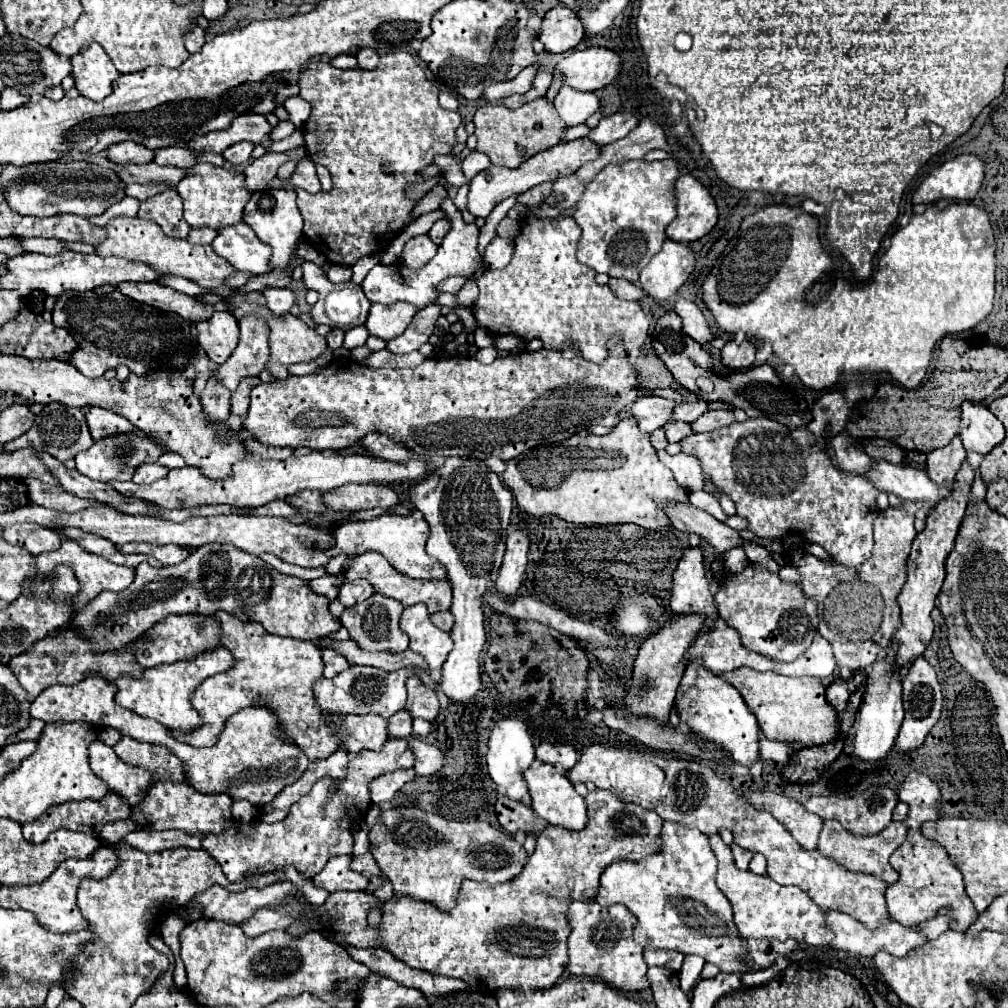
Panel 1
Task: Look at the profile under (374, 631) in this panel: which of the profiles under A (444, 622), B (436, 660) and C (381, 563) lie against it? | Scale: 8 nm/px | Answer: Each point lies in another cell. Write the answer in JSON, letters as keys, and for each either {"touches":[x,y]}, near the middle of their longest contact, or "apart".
{"A":"apart","B":{"touches":[401,629]},"C":{"touches":[390,597]}}

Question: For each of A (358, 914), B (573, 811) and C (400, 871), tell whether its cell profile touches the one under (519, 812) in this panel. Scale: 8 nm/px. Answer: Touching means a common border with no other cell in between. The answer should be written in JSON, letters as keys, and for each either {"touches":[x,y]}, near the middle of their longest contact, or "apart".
{"A":{"touches":[542,830]},"B":{"touches":[539,816]},"C":{"touches":[505,831]}}

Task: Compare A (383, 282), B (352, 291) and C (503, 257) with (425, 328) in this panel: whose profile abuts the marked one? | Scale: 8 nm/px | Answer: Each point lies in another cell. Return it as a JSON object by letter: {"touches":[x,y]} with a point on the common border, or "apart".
{"A":{"touches":[427,305]},"B":"apart","C":"apart"}

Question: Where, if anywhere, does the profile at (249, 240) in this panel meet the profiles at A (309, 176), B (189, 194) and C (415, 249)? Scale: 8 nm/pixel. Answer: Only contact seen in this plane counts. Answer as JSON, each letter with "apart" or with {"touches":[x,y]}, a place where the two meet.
{"A":"apart","B":{"touches":[229,227]},"C":"apart"}

